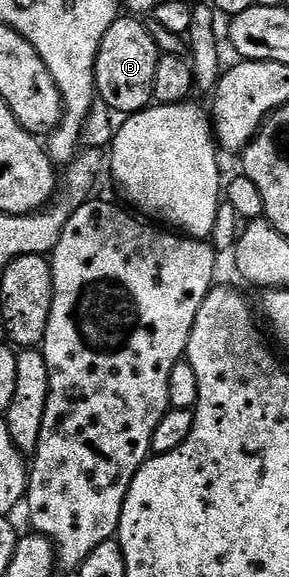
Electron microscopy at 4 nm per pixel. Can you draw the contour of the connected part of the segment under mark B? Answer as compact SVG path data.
M133 16L118 17L107 28L93 66L96 97L100 101L102 98L120 116L139 113L153 102L155 68L161 55L144 21Z

